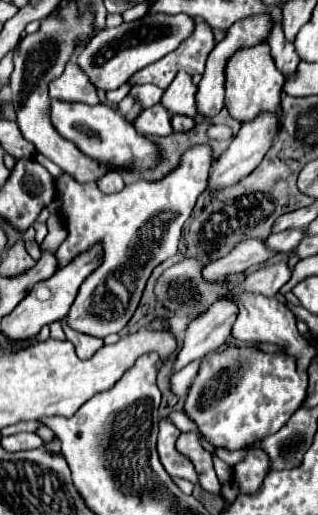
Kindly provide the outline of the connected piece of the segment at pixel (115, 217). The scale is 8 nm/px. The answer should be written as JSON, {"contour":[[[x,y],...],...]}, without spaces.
{"contour":[[[196,145],[182,155],[178,169],[162,181],[136,181],[112,195],[100,193],[92,181],[78,183],[68,173],[56,179],[56,193],[60,199],[58,217],[62,217],[68,231],[66,241],[56,251],[58,269],[98,243],[104,249],[102,265],[86,277],[68,313],[68,323],[74,331],[106,337],[124,329],[138,307],[154,267],[178,253],[182,225],[190,217],[198,195],[206,189],[210,165],[210,147]]]}

